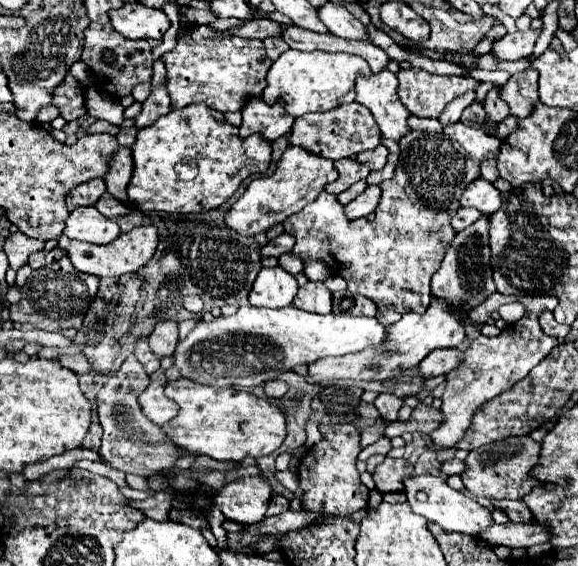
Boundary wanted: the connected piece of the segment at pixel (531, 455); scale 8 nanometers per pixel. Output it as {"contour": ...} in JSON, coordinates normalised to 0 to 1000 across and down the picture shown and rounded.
{"contour":[[[917,769],[903,772],[875,772],[869,779],[855,779],[841,790],[827,790],[813,797],[806,807],[810,829],[796,839],[803,850],[803,860],[820,875],[820,878],[837,878],[837,882],[855,882],[855,885],[903,885],[920,860],[931,860],[934,850],[920,846],[917,832],[920,825],[934,814],[934,783],[927,783]]]}

